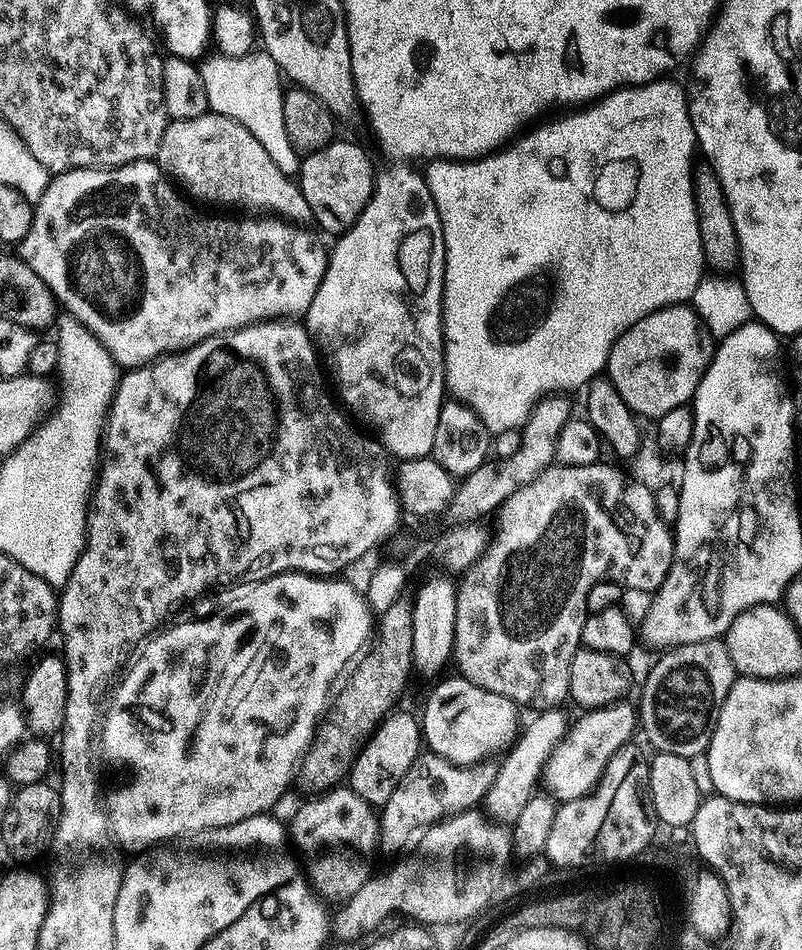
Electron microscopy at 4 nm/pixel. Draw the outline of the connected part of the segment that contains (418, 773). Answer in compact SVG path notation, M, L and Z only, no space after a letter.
M422 754L418 757L414 766L406 770L402 782L398 782L394 794L390 794L379 813L380 848L383 851L399 853L407 849L417 833L429 824L436 824L447 816L456 816L459 812L475 809L483 801L496 777L495 767L483 768L484 766L480 762L451 764L446 758L435 754Z

